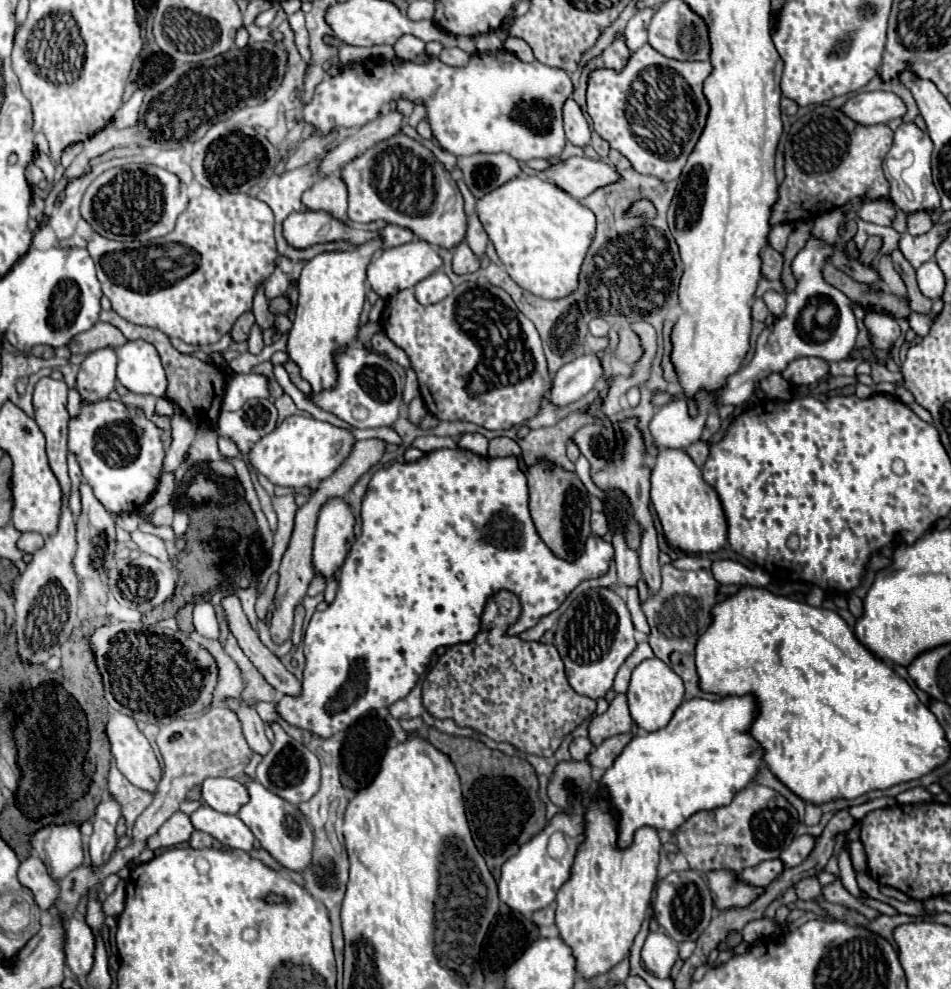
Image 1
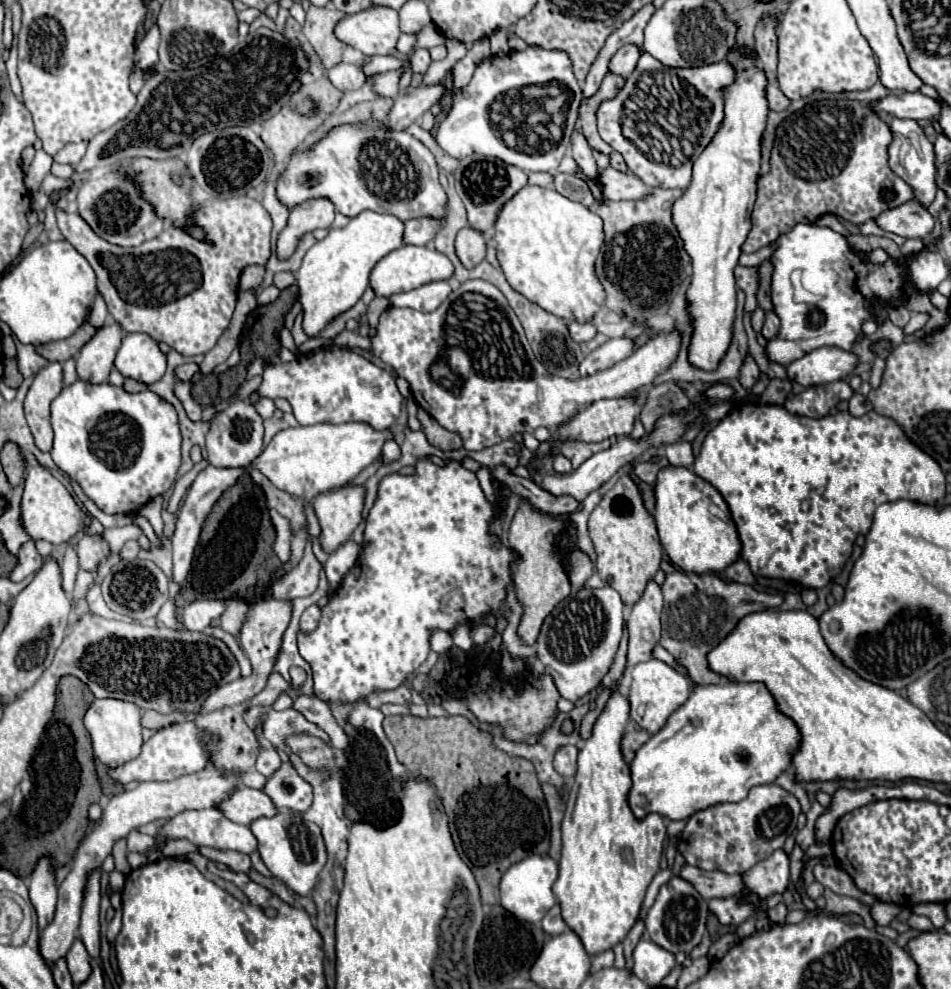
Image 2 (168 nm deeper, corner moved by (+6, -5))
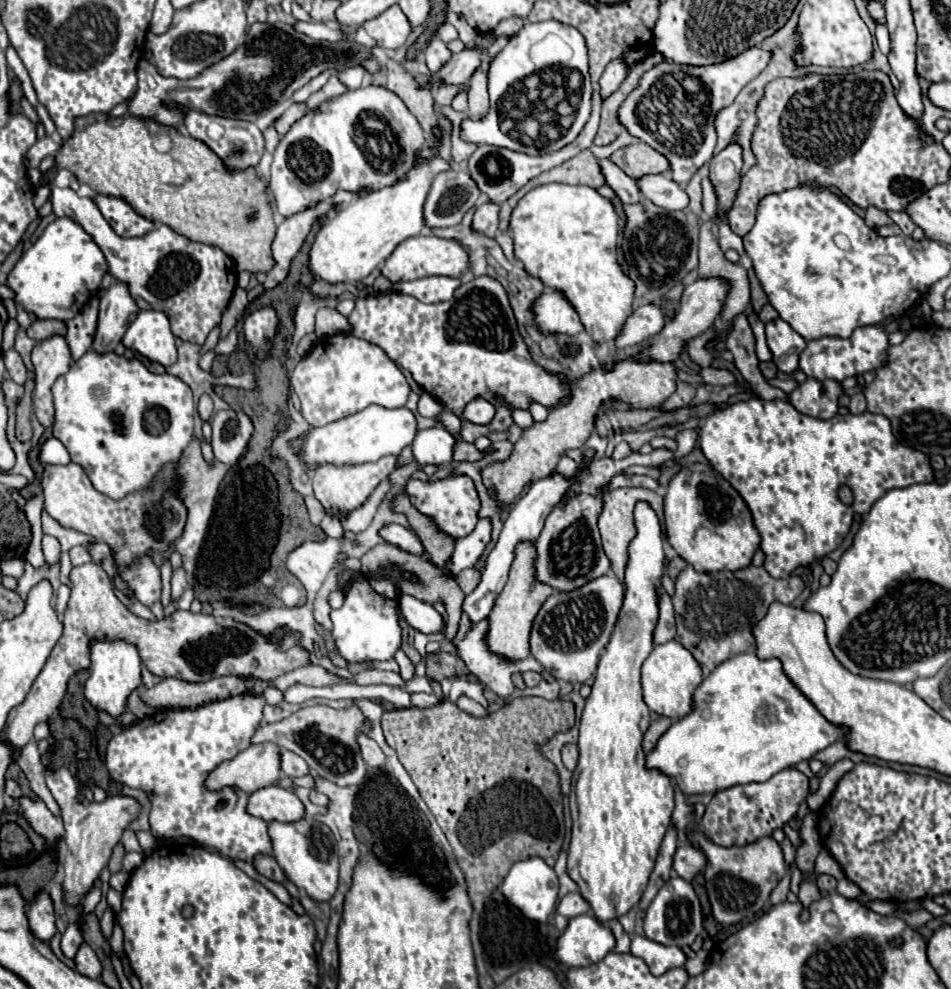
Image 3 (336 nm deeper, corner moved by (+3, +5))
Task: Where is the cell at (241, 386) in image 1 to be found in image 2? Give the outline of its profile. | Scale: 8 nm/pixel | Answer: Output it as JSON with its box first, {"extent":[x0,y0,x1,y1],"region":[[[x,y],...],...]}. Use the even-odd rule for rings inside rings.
{"extent":[256,346,402,430],"region":[[[326,346],[320,352],[306,354],[306,356],[296,356],[292,362],[272,362],[264,370],[264,380],[260,388],[256,390],[264,398],[286,398],[294,410],[296,420],[302,426],[310,424],[344,424],[344,422],[364,422],[370,424],[374,430],[386,430],[390,428],[402,408],[402,396],[396,388],[394,376],[366,360],[364,356],[348,350],[348,348],[338,348],[338,346]]]}

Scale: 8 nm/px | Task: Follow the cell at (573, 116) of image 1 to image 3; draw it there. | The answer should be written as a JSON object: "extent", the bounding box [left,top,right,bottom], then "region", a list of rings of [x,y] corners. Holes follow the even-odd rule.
{"extent":[601,158,641,204],"region":[[[609,158],[601,160],[601,170],[605,172],[607,184],[617,192],[623,204],[637,204],[641,200],[641,190],[633,178],[629,178],[621,168],[617,168]]]}

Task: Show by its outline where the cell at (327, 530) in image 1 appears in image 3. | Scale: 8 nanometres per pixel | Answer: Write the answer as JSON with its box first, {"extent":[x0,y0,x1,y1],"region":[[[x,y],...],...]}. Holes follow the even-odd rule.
{"extent":[313,456,395,518],"region":[[[385,456],[385,458],[371,462],[371,464],[345,464],[345,466],[323,464],[313,474],[315,498],[323,504],[323,508],[327,512],[341,518],[345,514],[349,514],[351,510],[359,508],[369,498],[369,494],[377,488],[377,484],[393,472],[393,468],[395,468],[395,456]]]}

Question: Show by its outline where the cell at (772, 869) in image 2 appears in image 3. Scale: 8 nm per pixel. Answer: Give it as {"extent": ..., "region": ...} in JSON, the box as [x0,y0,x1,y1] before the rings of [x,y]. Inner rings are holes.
{"extent":[687,830,787,924],"region":[[[693,830],[691,834],[687,834],[687,840],[695,848],[699,848],[707,858],[707,866],[703,872],[705,890],[707,890],[707,896],[711,902],[713,918],[719,924],[737,924],[745,918],[757,916],[765,908],[771,890],[777,886],[777,882],[787,872],[783,852],[781,852],[779,844],[769,836],[755,840],[747,846],[731,846],[731,848],[711,842],[699,830]],[[737,856],[741,856],[741,860]]]}

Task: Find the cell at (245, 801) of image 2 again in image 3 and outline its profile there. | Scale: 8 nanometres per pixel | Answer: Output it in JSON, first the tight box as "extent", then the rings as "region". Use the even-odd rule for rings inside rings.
{"extent":[249,786,305,822],"region":[[[281,786],[261,788],[261,792],[253,792],[249,796],[249,814],[263,818],[267,822],[297,822],[305,816],[303,802]]]}

